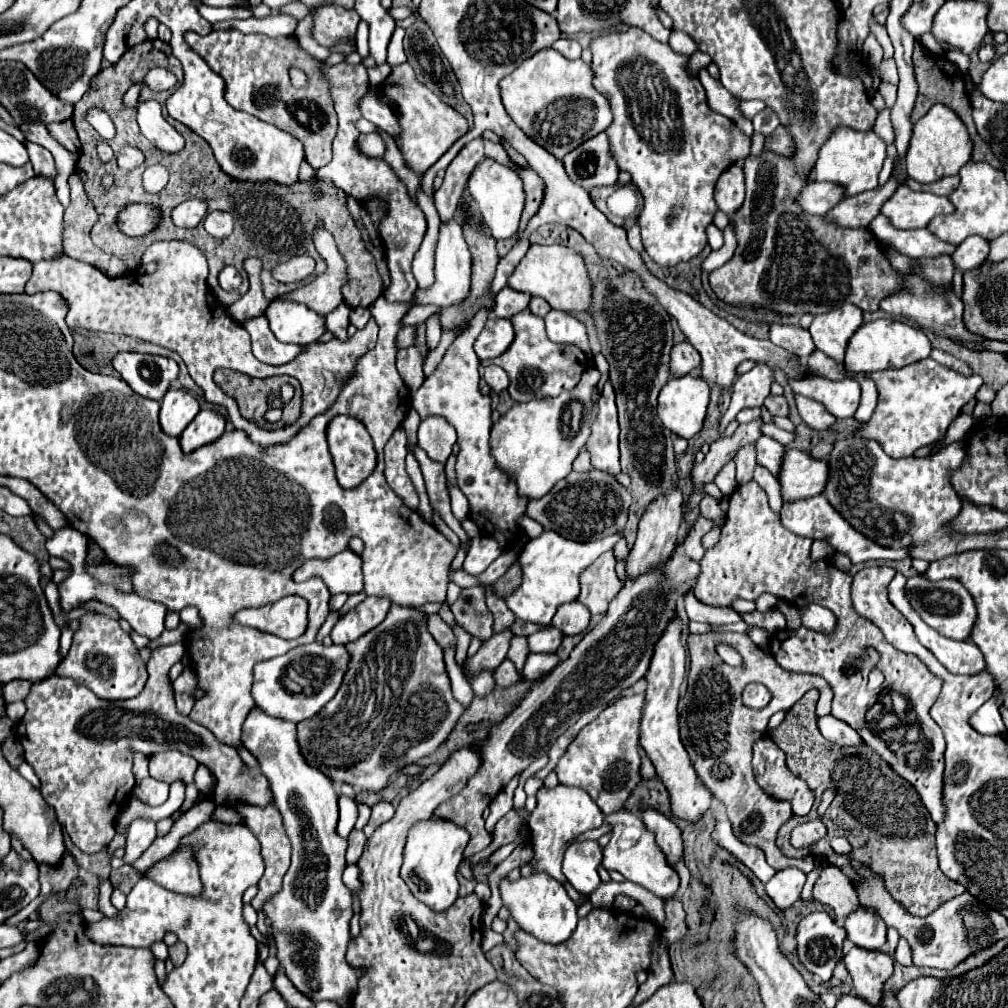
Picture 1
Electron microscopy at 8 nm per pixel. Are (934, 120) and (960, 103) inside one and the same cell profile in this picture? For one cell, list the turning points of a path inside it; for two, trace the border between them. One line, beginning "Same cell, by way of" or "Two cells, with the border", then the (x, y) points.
Two cells, with the border (914, 124), (919, 119), (922, 119), (933, 105), (942, 103), (950, 107), (952, 112), (957, 113), (958, 118), (963, 120), (969, 131)

